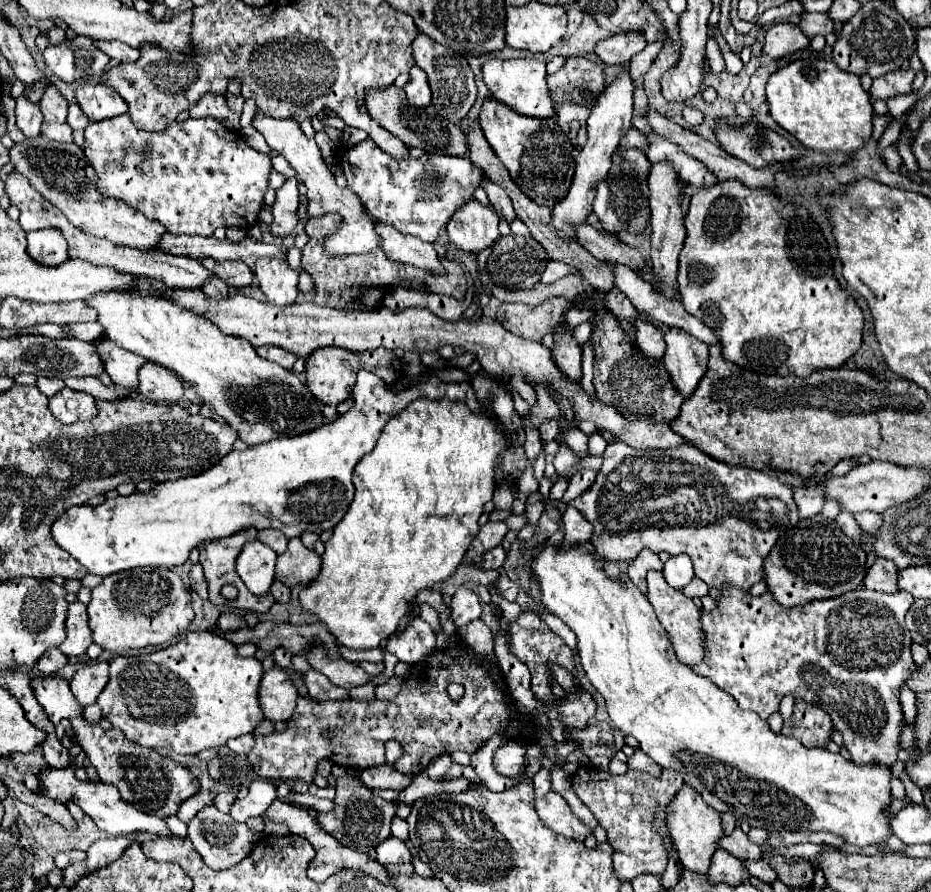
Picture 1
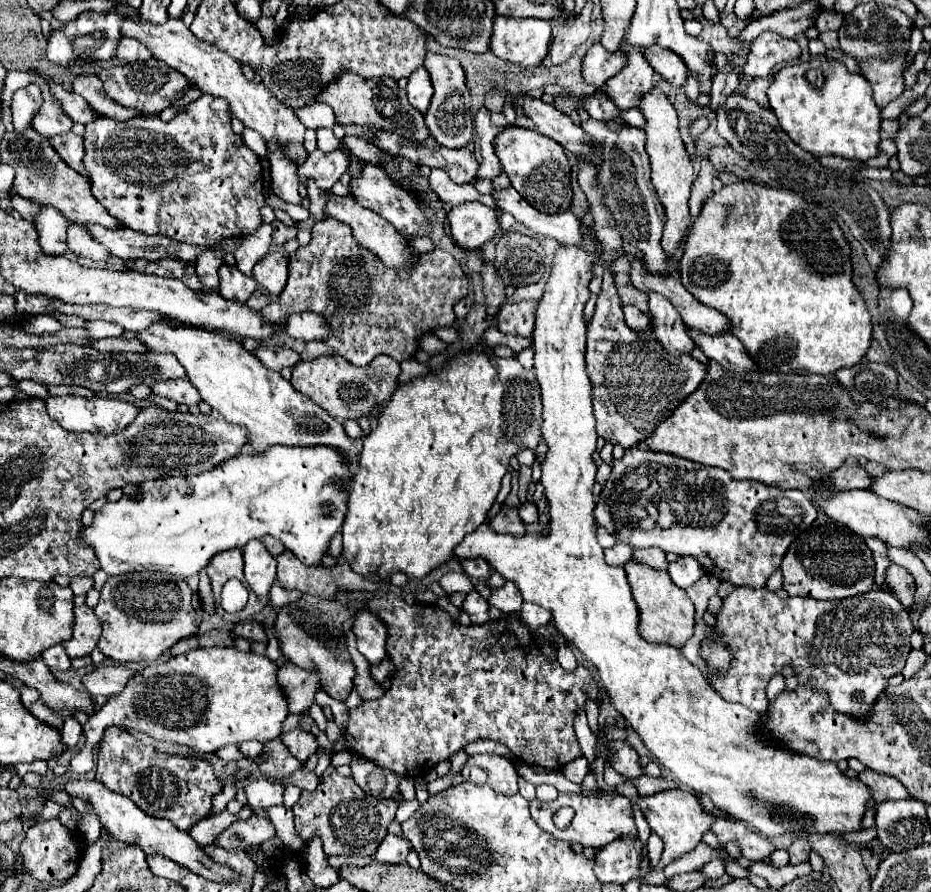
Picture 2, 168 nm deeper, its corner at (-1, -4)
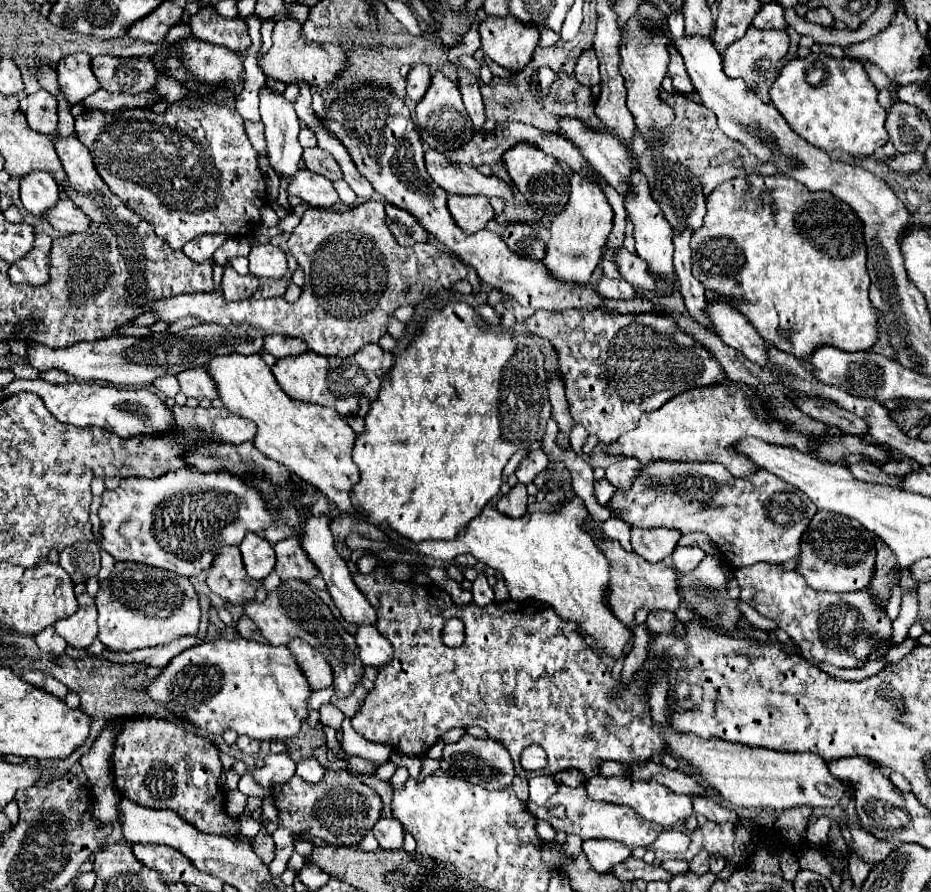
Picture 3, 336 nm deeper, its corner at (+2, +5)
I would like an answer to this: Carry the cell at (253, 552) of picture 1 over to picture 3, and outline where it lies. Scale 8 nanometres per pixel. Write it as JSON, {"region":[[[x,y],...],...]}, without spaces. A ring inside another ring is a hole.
{"region":[[[247,533],[243,543],[239,545],[241,555],[243,555],[243,565],[247,569],[247,575],[251,579],[263,581],[275,565],[275,551],[271,547],[271,543],[257,535],[257,533]]]}

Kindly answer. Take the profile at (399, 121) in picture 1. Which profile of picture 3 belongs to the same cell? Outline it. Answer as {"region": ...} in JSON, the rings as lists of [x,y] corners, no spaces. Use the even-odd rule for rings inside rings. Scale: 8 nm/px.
{"region":[[[281,19],[275,23],[273,45],[261,57],[259,67],[265,75],[283,81],[285,85],[309,83],[319,89],[329,89],[329,83],[333,83],[333,79],[347,69],[347,59],[345,53],[333,43],[305,43],[301,37],[301,23],[295,19]]]}

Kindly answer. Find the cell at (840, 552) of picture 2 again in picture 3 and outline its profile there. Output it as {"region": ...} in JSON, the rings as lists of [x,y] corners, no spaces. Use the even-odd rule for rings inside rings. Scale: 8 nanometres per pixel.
{"region":[[[819,511],[801,537],[801,551],[795,573],[817,591],[859,591],[869,585],[875,567],[875,537],[859,521]]]}

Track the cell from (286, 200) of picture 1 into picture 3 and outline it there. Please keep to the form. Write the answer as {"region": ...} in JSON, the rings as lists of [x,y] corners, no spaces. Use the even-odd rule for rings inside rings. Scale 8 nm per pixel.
{"region":[[[263,87],[259,91],[259,99],[261,99],[261,121],[265,125],[269,163],[281,177],[291,181],[291,175],[295,175],[299,171],[299,161],[301,161],[301,153],[303,153],[303,147],[297,141],[297,135],[299,135],[299,129],[301,129],[299,117],[293,109],[293,103],[285,101],[283,95],[273,93],[269,87]]]}

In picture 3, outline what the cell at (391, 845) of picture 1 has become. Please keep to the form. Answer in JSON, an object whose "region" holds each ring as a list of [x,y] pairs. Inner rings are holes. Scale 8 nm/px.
{"region":[[[381,817],[373,829],[373,835],[383,849],[401,849],[403,847],[405,831],[397,819]]]}

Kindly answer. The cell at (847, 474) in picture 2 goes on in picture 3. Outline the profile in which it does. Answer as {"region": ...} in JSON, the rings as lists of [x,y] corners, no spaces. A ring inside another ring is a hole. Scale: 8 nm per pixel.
{"region":[[[857,461],[849,465],[849,471],[853,473],[855,479],[859,481],[869,481],[869,483],[885,483],[891,487],[899,487],[901,479],[897,475],[889,475],[885,471],[879,469],[879,465],[871,463],[871,461]]]}

